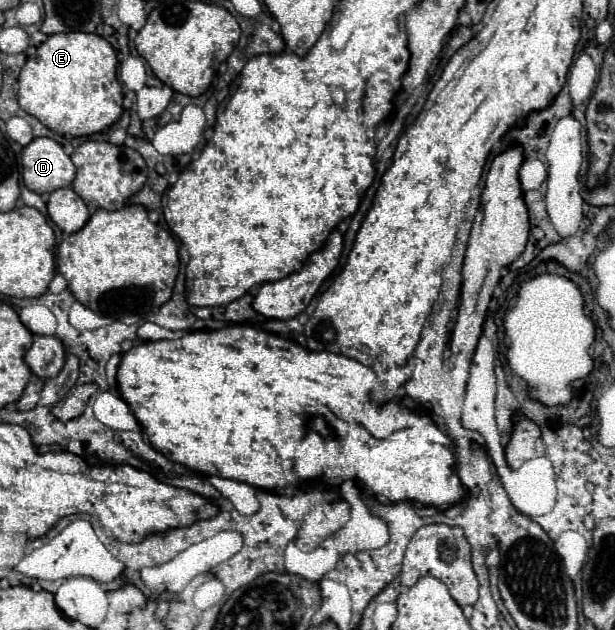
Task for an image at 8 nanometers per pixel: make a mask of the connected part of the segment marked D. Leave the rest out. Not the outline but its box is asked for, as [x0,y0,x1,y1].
[21,137,76,195]

